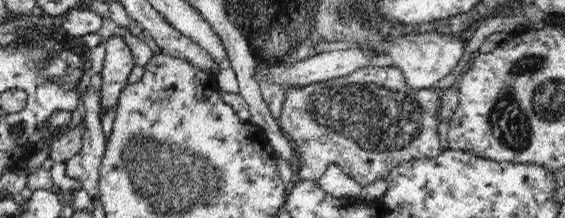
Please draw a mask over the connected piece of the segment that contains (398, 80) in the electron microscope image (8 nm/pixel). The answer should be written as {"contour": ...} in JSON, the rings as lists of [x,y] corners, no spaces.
{"contour":[[[385,63],[383,66],[377,68],[363,68],[357,70],[349,76],[343,78],[333,78],[332,80],[325,80],[324,82],[317,82],[308,86],[292,87],[288,89],[281,104],[281,114],[277,119],[281,131],[289,137],[292,142],[291,147],[295,149],[295,155],[298,158],[297,176],[301,179],[320,179],[326,173],[327,168],[331,165],[337,165],[341,170],[358,182],[362,187],[375,182],[377,178],[387,179],[391,168],[395,168],[401,161],[407,161],[417,158],[435,158],[443,152],[439,144],[439,124],[441,122],[438,112],[440,111],[440,102],[442,101],[442,93],[435,88],[429,89],[413,89],[407,85],[405,77],[399,68],[392,64]]]}

